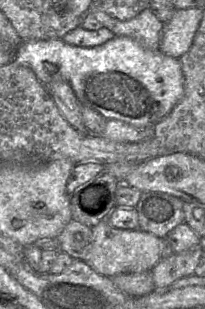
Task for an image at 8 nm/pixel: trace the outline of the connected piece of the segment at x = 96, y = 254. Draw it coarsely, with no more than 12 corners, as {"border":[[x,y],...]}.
{"border":[[92,227],[85,263],[111,278],[151,271],[162,238]]}

